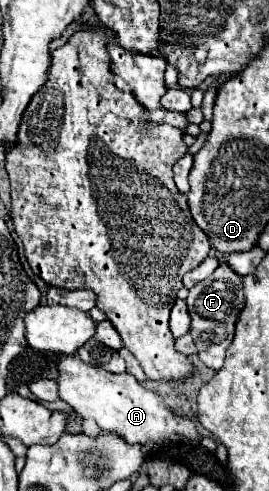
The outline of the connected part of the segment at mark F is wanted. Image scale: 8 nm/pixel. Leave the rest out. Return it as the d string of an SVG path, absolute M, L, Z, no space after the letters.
M220 264L220 268L208 276L204 282L198 282L188 294L188 312L192 318L190 336L198 346L200 360L214 370L220 370L226 358L226 350L234 340L236 320L244 308L244 288L242 276L238 276L228 264Z

